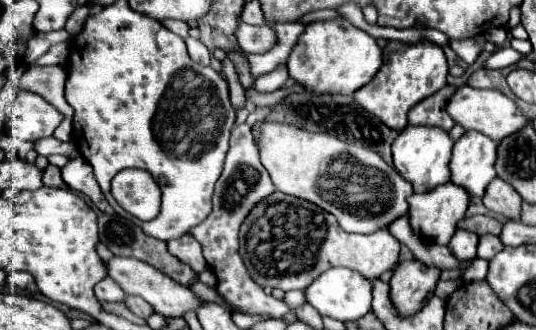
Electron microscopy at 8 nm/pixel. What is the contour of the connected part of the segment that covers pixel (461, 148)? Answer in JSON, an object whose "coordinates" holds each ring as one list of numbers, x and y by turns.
{"coordinates":[[471,130,465,132,453,146,451,182,463,186,471,196,483,196,495,174,497,142,489,136]]}

